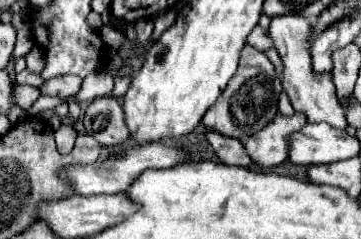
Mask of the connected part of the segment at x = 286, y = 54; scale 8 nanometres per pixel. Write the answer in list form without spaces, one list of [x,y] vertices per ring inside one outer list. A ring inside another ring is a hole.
[[[285,16],[271,20],[269,36],[273,38],[273,44],[281,56],[283,62],[283,90],[289,96],[293,108],[297,112],[303,112],[309,122],[327,122],[337,128],[345,128],[345,108],[339,104],[335,96],[335,86],[331,80],[331,72],[315,72],[313,60],[311,60],[311,46],[313,46],[313,30],[311,22],[301,16]]]

